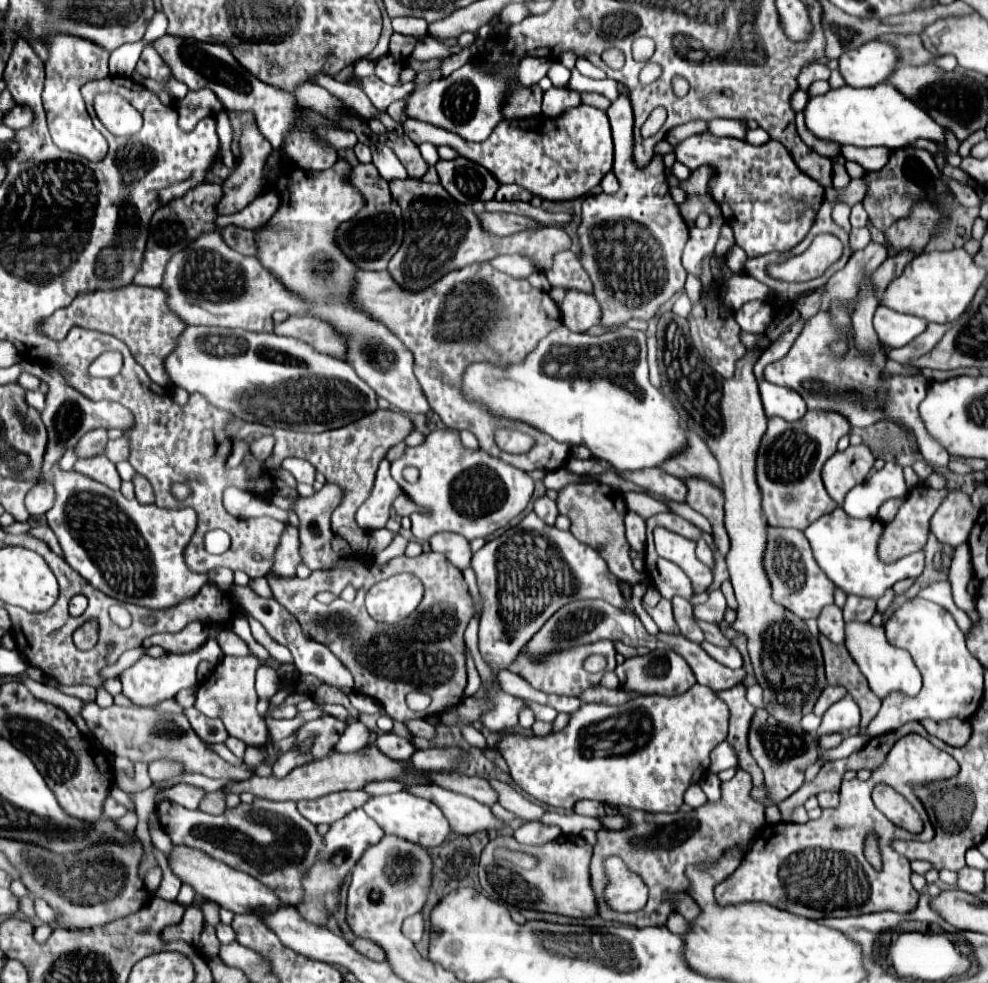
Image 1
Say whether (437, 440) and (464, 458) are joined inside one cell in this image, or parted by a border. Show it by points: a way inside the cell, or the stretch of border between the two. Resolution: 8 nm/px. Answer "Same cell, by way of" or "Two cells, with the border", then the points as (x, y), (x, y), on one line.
Same cell, by way of (453, 446)

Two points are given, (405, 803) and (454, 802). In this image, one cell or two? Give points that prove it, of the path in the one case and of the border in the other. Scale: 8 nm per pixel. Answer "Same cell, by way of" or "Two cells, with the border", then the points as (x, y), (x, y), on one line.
Two cells, with the border (405, 791), (416, 797), (432, 801), (434, 805), (437, 805), (448, 820), (450, 829), (453, 832)

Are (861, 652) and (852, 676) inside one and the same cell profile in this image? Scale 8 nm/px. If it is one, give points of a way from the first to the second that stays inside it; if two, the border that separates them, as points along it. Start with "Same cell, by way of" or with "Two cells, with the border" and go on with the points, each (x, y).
Two cells, with the border (843, 646), (846, 646), (851, 658), (856, 661), (858, 667), (862, 670), (862, 673), (868, 680), (870, 689), (881, 700)

